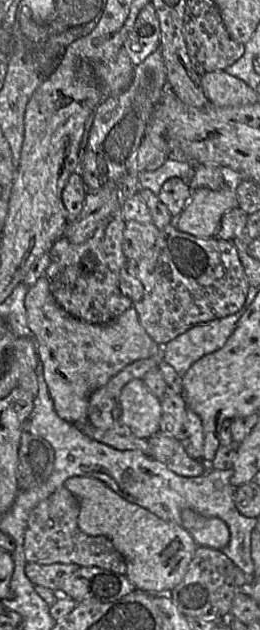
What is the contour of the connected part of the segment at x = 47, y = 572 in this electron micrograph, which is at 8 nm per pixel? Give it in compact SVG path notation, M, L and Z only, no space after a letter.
M28 562L25 566L25 573L34 585L59 591L65 579L79 567L77 564Z

